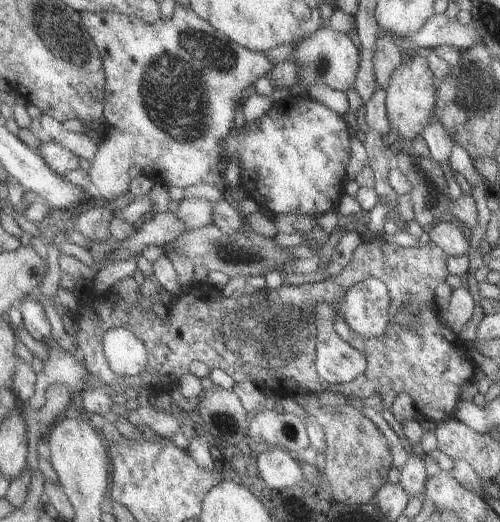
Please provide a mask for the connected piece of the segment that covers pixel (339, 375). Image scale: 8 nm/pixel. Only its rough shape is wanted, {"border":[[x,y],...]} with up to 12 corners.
{"border":[[318,306],[318,373],[330,383],[368,372],[362,350],[336,332],[336,309]]}

